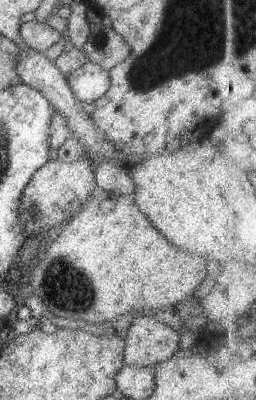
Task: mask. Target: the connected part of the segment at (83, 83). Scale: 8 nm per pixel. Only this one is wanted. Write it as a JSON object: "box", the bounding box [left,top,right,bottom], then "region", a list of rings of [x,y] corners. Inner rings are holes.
{"box":[63,61,111,104],"region":[[[90,61],[73,70],[67,77],[63,76],[80,104],[93,103],[108,90],[111,83],[108,71]]]}

